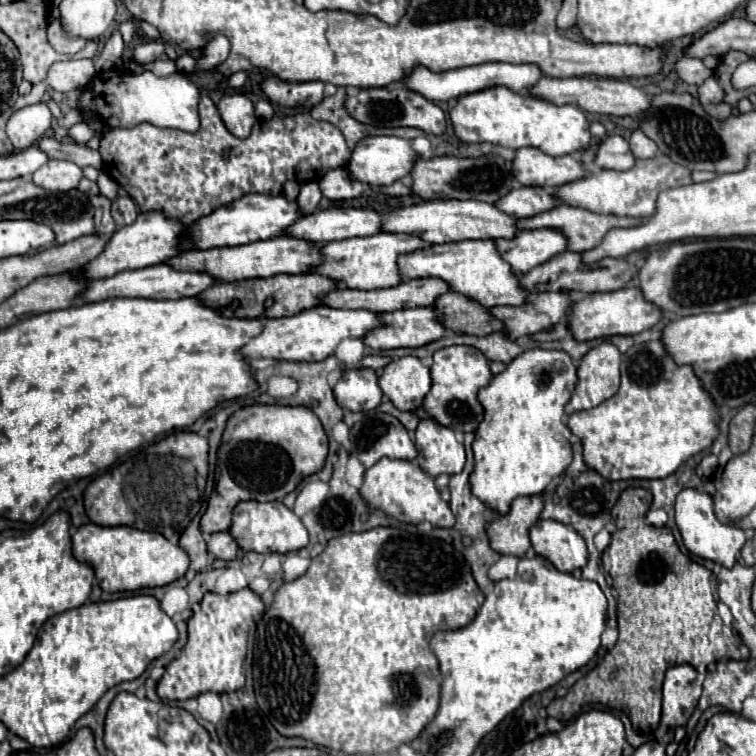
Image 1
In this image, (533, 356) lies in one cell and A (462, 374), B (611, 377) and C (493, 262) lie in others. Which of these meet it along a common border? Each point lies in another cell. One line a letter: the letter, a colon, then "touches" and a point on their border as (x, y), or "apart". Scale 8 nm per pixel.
A: touches (480, 404)
B: touches (573, 390)
C: apart

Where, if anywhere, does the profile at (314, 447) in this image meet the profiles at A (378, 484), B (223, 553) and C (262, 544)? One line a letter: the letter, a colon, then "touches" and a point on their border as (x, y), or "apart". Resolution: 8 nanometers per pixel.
A: apart
B: touches (217, 531)
C: touches (242, 501)

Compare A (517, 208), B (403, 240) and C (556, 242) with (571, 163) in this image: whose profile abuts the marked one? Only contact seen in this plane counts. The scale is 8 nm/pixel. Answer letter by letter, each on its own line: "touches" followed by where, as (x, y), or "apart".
A: touches (534, 186)
B: apart
C: apart

